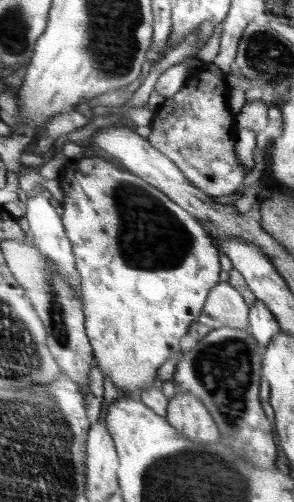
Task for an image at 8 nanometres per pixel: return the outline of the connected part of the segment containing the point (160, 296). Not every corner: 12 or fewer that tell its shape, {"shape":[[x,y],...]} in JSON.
{"shape":[[97,156],[61,178],[97,366],[139,394],[218,286],[200,222]]}

